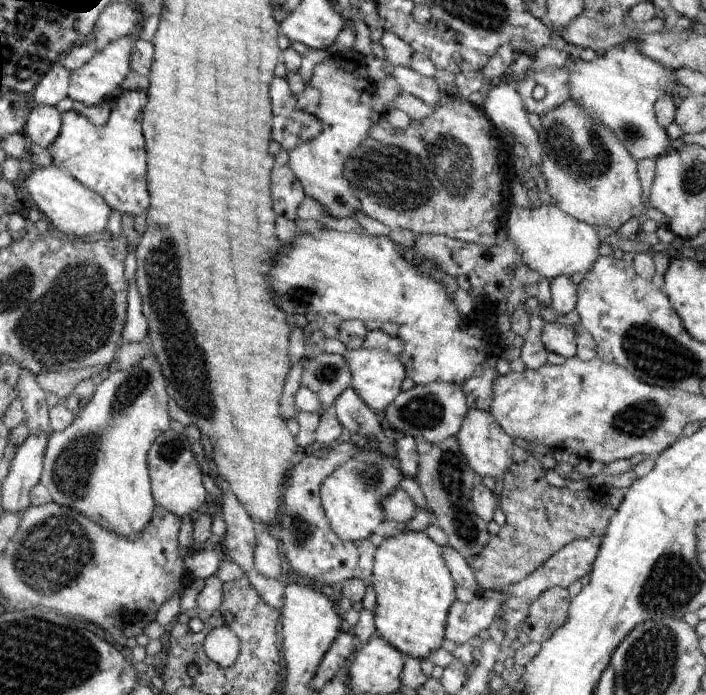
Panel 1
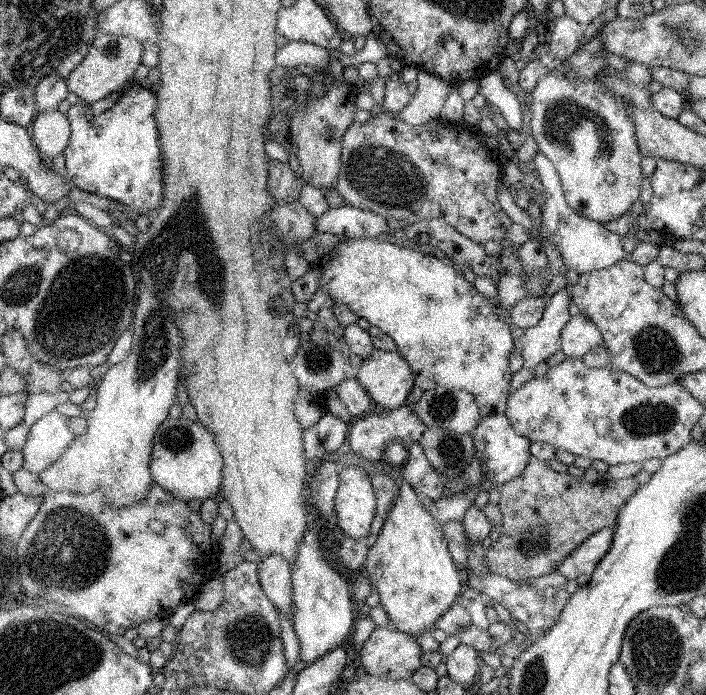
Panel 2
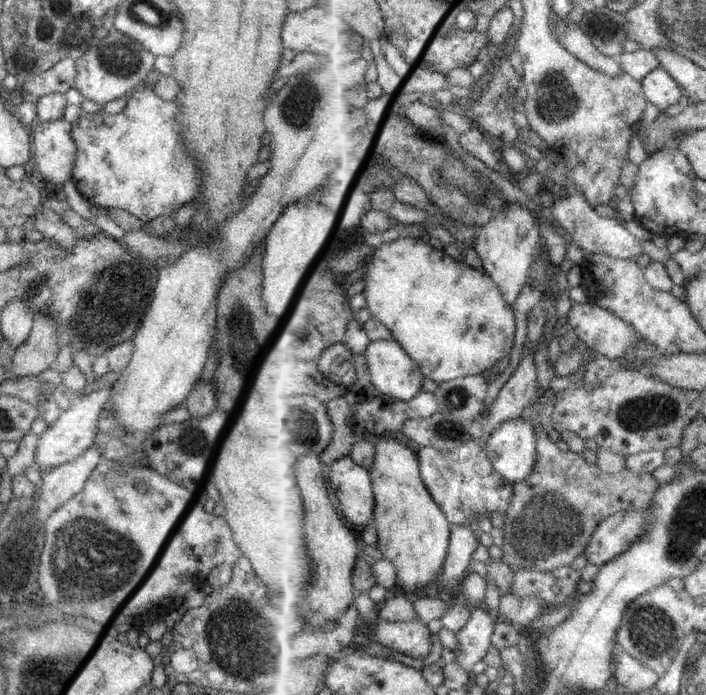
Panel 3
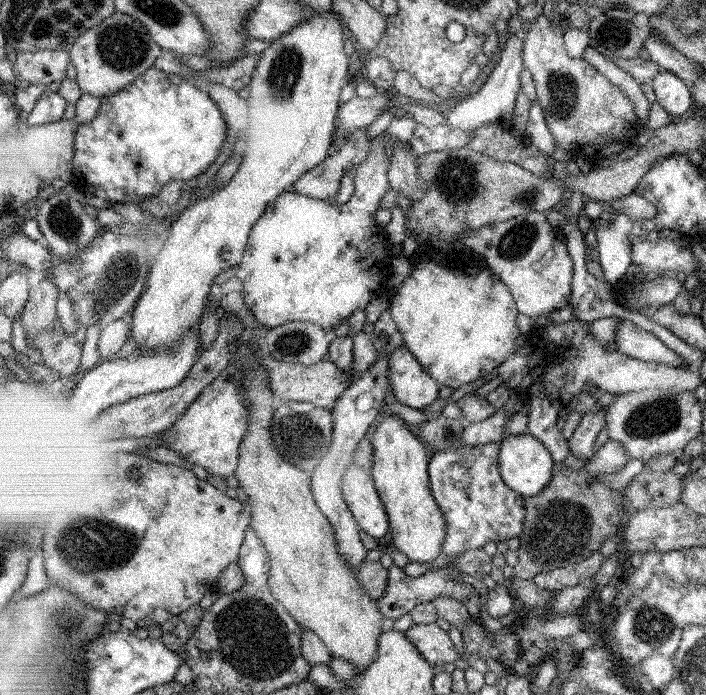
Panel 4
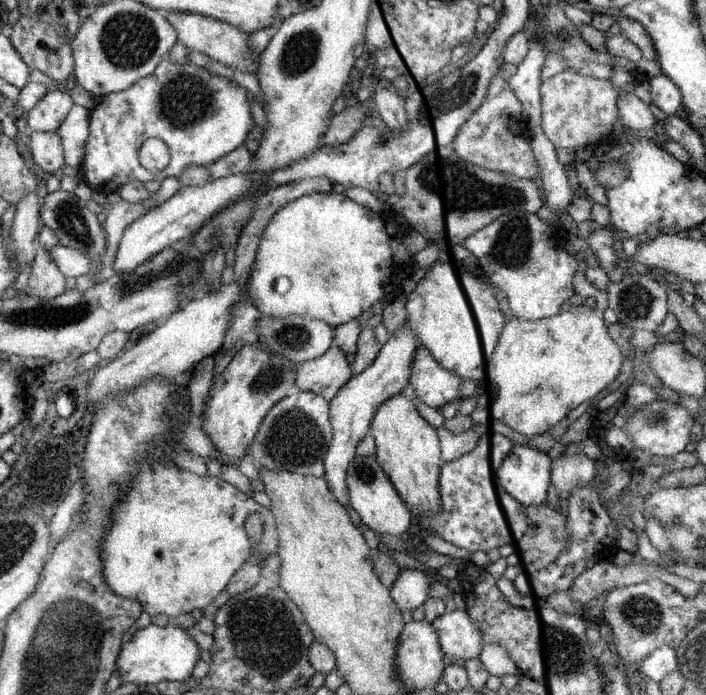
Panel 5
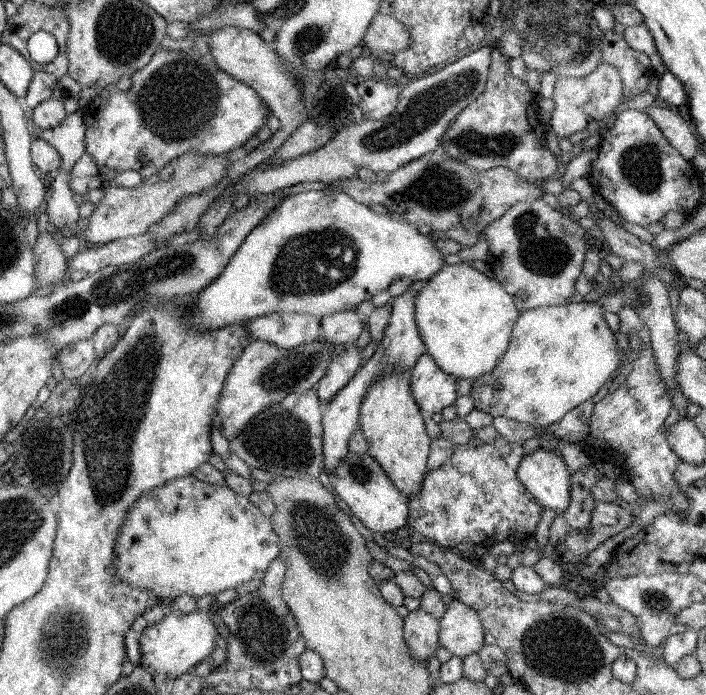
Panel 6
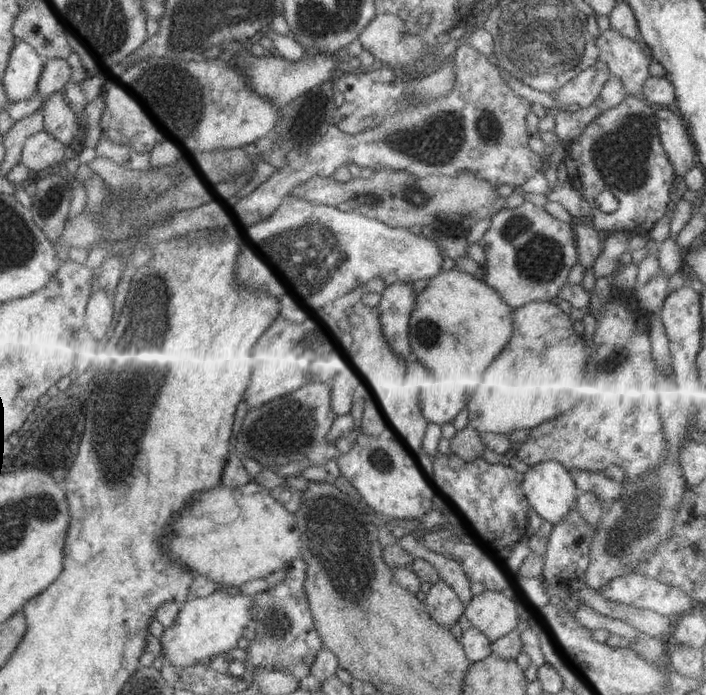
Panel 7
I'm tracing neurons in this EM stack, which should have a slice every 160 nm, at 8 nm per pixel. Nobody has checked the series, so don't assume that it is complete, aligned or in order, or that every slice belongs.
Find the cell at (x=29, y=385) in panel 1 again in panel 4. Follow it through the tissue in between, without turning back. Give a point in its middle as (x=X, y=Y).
(x=12, y=295)

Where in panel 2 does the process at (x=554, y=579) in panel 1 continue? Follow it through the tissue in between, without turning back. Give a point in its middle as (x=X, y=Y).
(x=584, y=560)

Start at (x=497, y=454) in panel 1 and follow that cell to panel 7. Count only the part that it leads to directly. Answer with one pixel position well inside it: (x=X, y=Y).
(x=550, y=488)

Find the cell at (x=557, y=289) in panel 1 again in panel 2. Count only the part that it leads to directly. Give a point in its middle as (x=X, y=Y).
(x=537, y=345)

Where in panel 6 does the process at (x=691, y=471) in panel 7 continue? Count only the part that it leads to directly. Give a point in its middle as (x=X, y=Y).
(x=689, y=444)

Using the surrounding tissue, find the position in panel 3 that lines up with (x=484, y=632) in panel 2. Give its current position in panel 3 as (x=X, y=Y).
(x=481, y=625)

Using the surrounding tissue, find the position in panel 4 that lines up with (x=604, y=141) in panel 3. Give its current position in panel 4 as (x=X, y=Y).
(x=611, y=151)

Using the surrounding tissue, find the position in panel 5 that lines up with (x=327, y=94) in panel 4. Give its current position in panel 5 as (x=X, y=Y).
(x=334, y=92)

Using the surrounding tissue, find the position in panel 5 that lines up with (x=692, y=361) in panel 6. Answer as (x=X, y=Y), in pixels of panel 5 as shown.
(x=687, y=363)

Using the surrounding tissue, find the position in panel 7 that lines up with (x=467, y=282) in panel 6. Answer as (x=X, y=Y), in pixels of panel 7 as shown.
(x=451, y=289)

